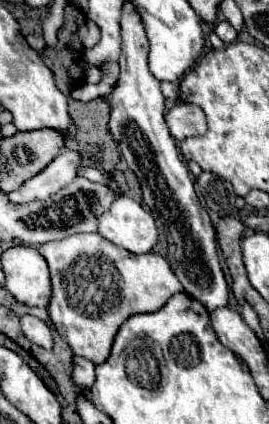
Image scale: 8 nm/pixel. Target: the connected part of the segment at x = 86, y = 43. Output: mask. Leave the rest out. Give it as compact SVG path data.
M86 20L82 26L78 26L76 34L78 34L78 40L82 42L84 50L90 50L100 40L100 28L92 20Z

